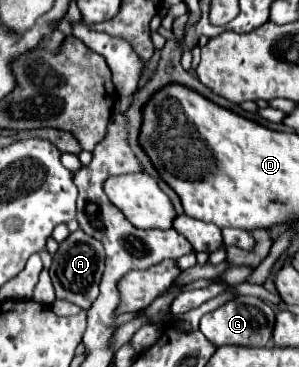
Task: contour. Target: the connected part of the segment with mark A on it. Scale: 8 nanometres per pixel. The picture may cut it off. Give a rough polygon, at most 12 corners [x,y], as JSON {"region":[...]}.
{"region":[[82,229],[54,253],[56,297],[90,309],[104,273],[102,241]]}

